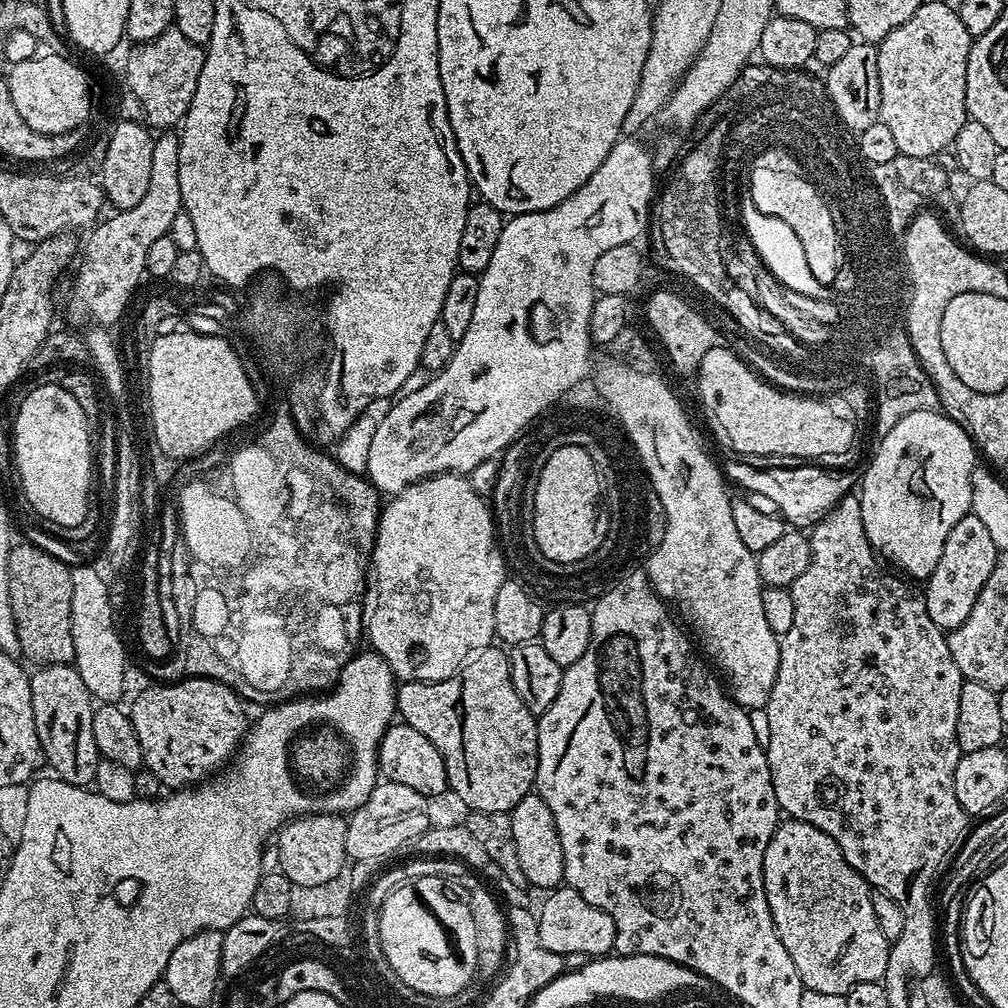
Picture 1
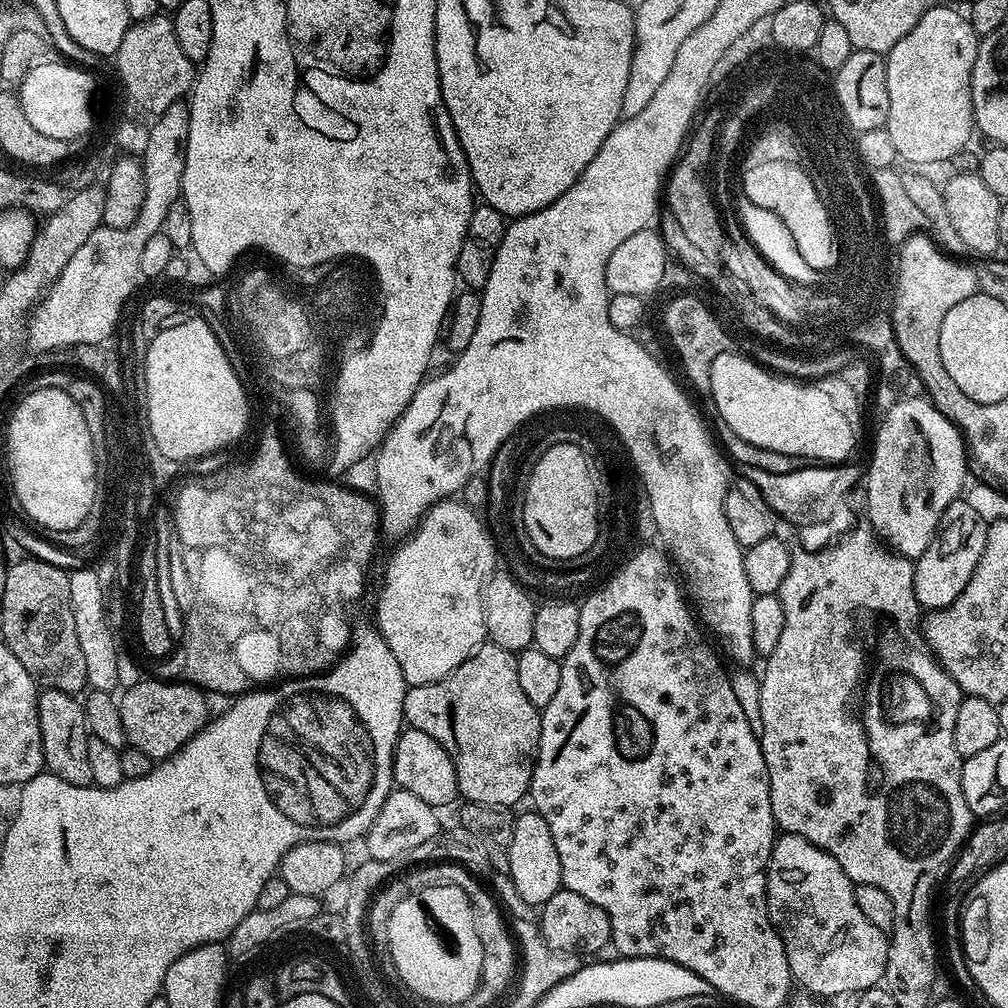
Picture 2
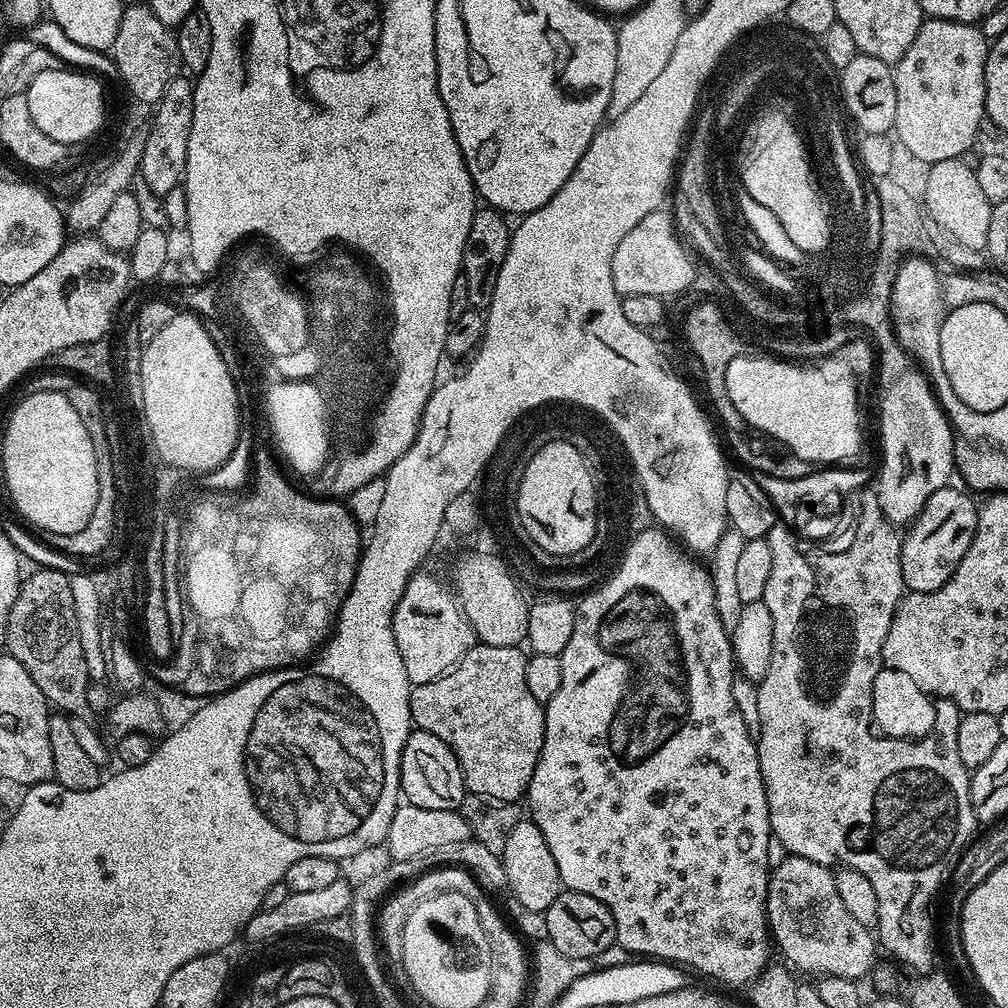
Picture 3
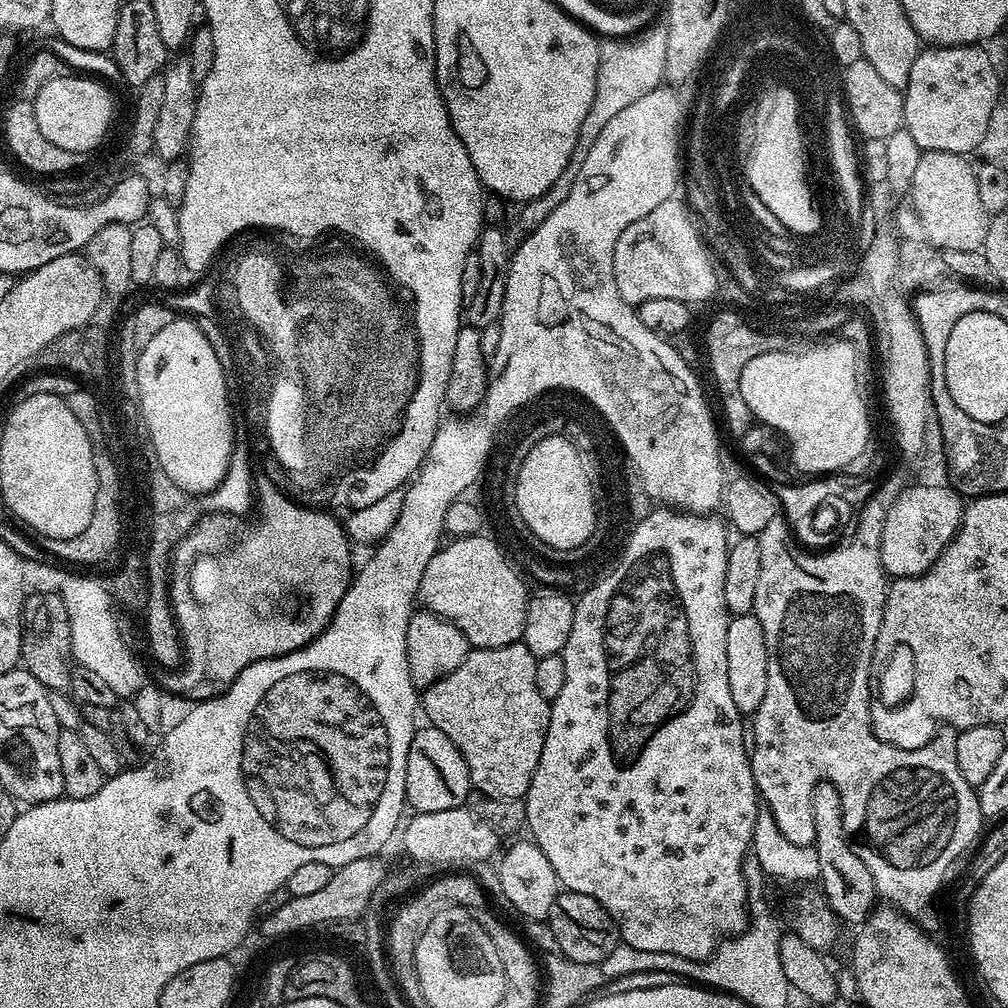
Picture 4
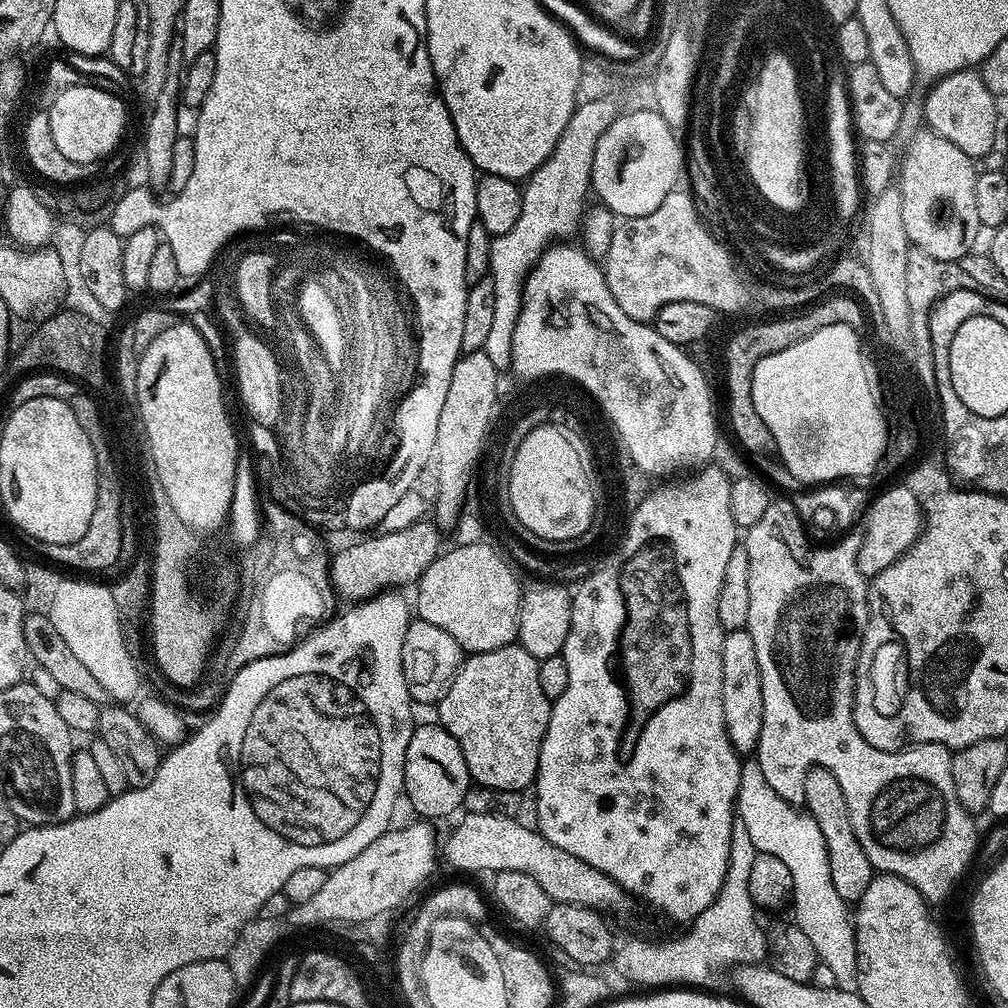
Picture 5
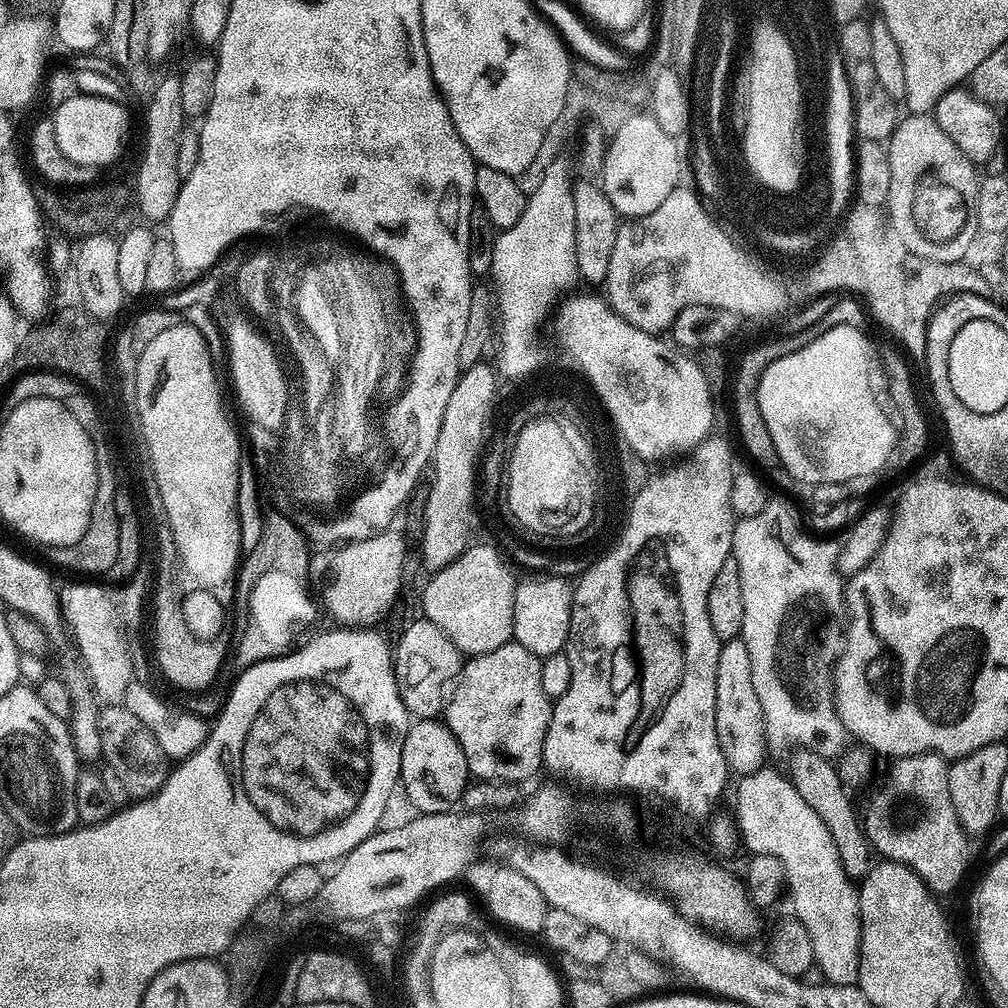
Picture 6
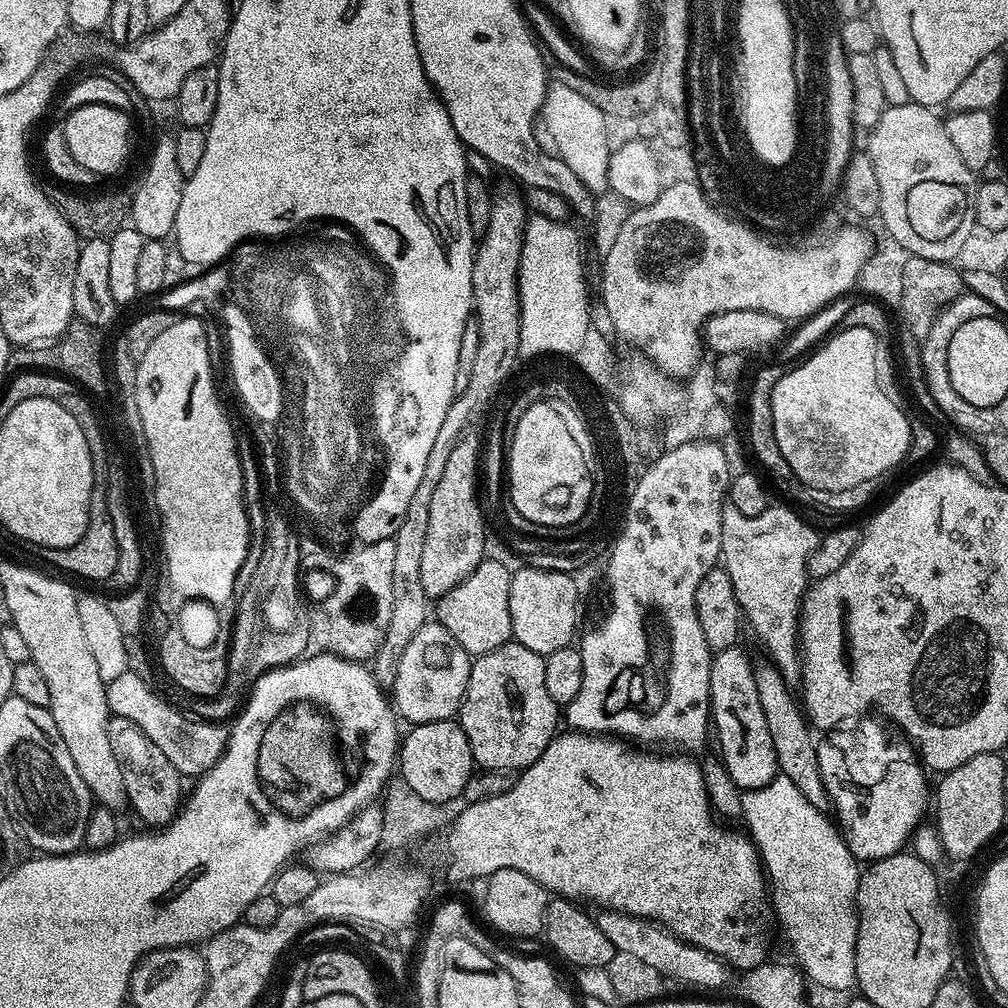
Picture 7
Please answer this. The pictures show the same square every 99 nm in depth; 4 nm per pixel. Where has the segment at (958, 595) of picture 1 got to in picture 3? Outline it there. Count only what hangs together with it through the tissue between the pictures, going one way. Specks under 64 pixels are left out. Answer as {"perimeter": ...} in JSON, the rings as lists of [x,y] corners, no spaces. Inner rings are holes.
{"perimeter":[[[952,487],[936,490],[903,533],[900,557],[902,578],[908,592],[933,592],[946,586],[958,562],[962,562],[966,550],[970,550],[970,542],[974,542],[974,530],[978,530],[977,501],[972,501],[963,487]]]}

